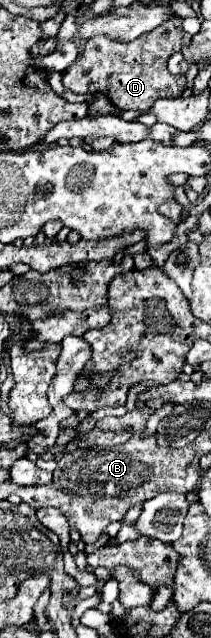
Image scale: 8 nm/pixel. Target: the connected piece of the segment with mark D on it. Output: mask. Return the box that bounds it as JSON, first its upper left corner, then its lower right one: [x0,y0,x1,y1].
[63,17,191,111]

